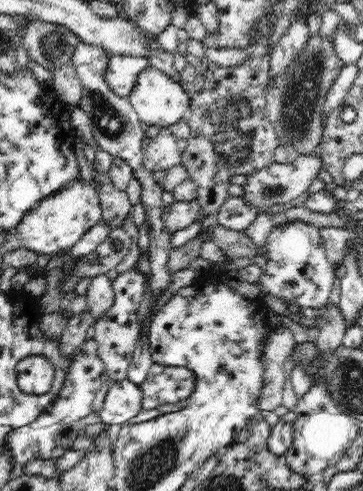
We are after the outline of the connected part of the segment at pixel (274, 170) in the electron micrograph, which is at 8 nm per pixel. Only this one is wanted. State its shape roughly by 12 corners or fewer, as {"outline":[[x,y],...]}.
{"outline":[[318,153],[245,174],[242,200],[258,213],[281,209],[310,188]]}

